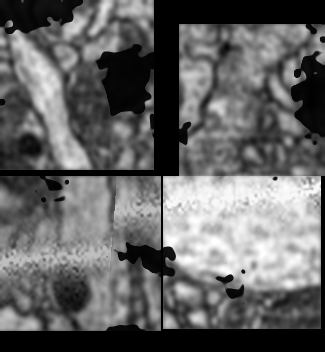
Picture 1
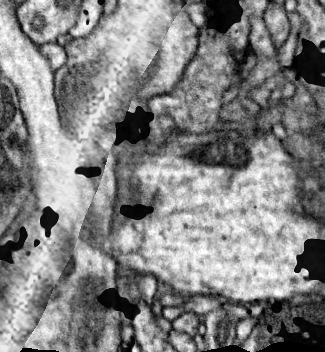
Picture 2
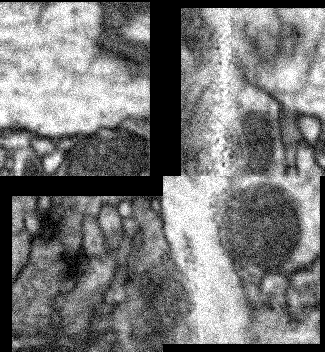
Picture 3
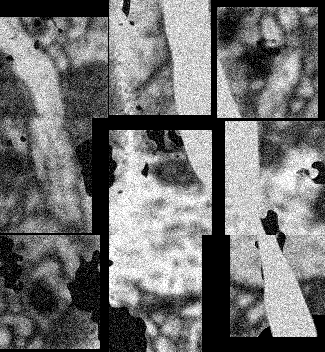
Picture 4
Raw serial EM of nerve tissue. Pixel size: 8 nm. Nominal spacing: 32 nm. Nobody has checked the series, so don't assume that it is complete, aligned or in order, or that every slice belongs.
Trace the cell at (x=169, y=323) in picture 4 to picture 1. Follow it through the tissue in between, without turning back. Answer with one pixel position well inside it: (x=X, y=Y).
(x=199, y=319)

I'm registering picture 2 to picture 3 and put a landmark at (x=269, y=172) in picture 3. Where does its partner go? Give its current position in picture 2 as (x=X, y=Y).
(x=106, y=332)

